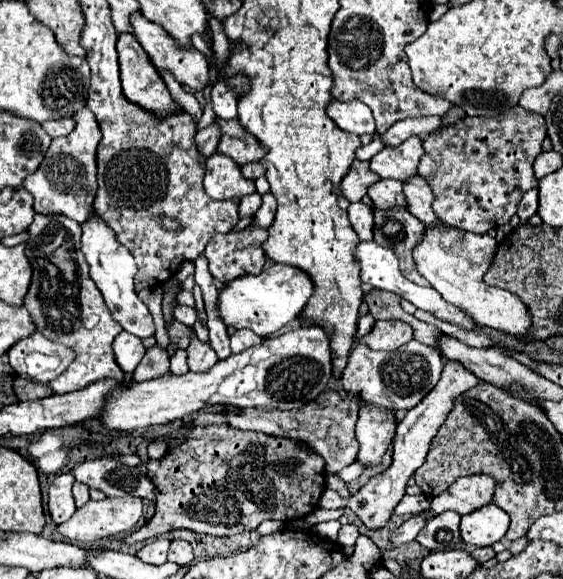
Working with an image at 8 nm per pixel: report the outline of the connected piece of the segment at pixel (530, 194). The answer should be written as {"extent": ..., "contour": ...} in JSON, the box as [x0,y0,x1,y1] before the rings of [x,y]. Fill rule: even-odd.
{"extent":[518,189,538,227],"contour":[[[538,189],[526,191],[526,193],[524,193],[524,197],[522,197],[522,199],[520,199],[520,203],[518,203],[518,217],[520,217],[518,227],[526,225],[526,223],[528,223],[528,219],[536,213],[536,209],[538,209]]]}

